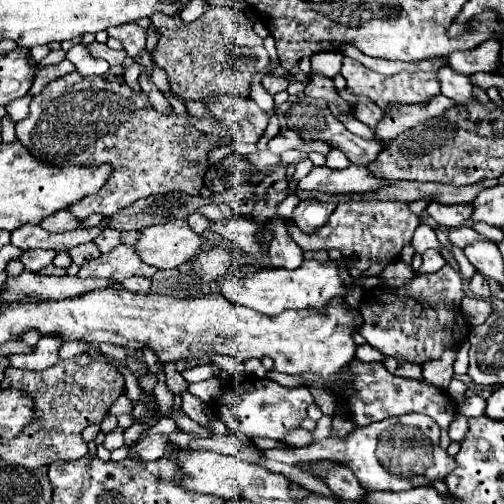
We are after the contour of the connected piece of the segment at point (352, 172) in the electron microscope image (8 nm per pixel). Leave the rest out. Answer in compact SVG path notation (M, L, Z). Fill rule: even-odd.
M327 165L313 167L313 171L303 177L297 187L323 193L365 193L373 191L387 181L379 181L365 167L349 165L347 169L331 169Z

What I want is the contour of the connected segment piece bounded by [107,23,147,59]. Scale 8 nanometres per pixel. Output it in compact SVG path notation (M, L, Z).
M125 23L121 27L109 27L109 37L119 39L125 45L125 51L129 57L137 59L141 57L141 51L145 49L145 39L147 39L147 31L143 27L139 27L137 23Z

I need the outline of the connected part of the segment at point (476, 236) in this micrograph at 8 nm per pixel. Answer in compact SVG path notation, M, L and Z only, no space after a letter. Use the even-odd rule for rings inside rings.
M457 227L457 229L449 231L449 241L451 241L453 245L459 245L459 247L467 247L469 243L475 243L475 241L479 241L479 239L489 241L485 235L477 233L477 231L471 229L471 227Z

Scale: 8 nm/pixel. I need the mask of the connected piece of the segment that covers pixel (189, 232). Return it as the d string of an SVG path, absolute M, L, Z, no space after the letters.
M173 219L169 223L143 229L141 239L133 247L145 263L157 269L171 269L205 251L207 239L197 235L187 219Z

